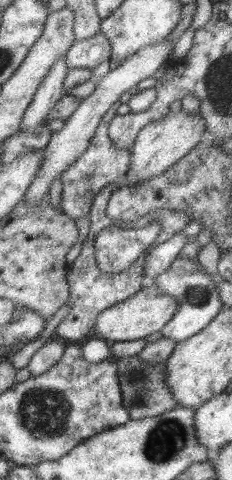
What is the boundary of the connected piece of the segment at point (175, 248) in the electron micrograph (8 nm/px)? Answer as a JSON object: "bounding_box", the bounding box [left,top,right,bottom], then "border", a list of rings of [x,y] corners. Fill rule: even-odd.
{"bounding_box":[143,232,187,283],"border":[[[178,232],[165,240],[165,242],[160,242],[157,246],[154,246],[147,253],[143,264],[143,278],[145,283],[153,282],[153,279],[157,275],[161,275],[167,269],[167,266],[171,265],[177,259],[177,254],[183,248],[186,240],[187,237]]]}

